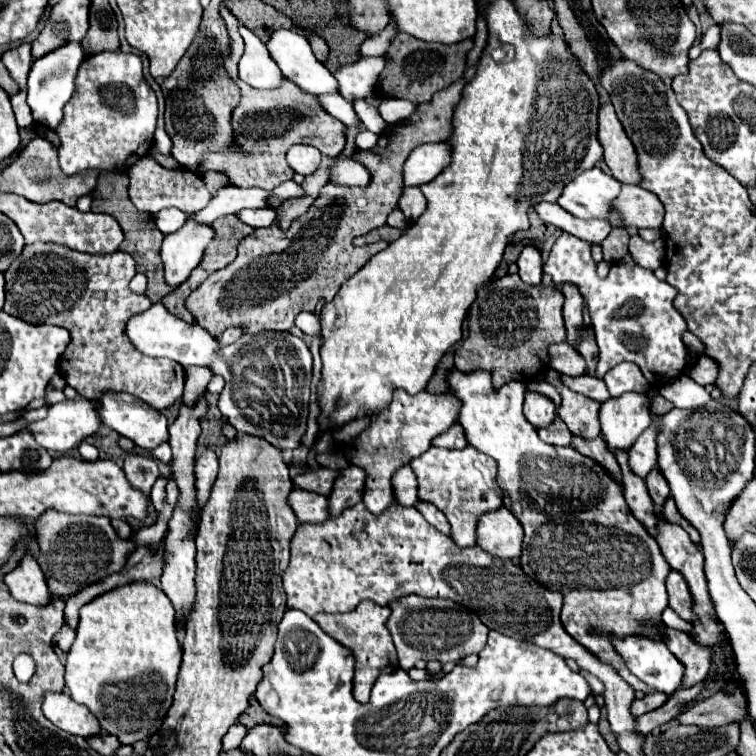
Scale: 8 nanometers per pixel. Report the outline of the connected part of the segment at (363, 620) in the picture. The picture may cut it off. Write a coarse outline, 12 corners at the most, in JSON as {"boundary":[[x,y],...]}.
{"boundary":[[362,601],[312,617],[356,661],[354,699],[398,669],[388,607]]}

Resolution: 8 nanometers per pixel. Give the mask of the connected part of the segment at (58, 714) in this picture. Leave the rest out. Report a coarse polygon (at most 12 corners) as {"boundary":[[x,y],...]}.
{"boundary":[[48,693],[42,711],[84,739],[102,733],[96,717],[66,693]]}

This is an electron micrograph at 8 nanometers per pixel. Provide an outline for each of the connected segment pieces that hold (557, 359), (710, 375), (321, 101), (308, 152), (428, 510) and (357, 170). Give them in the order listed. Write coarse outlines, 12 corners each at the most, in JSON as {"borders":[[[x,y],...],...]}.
{"borders":[[[568,343],[550,345],[550,367],[584,375],[586,363]],[[696,357],[688,375],[708,385],[716,381],[716,363]],[[338,93],[316,95],[326,113],[344,125],[360,127],[352,103]],[[294,145],[288,165],[300,175],[314,173],[322,159],[316,147]],[[424,501],[416,509],[440,533],[450,535],[450,525],[440,509]],[[352,157],[332,169],[336,185],[368,185],[370,173]]]}

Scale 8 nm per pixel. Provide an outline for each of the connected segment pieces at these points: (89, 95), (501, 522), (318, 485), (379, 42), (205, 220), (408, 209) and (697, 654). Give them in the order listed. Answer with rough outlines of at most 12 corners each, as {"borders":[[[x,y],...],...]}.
{"borders":[[[134,53],[88,55],[64,105],[64,173],[130,169],[158,103]],[[506,507],[484,513],[476,543],[500,559],[518,559],[520,521]],[[320,467],[312,473],[290,471],[298,489],[326,495],[338,471]],[[392,23],[360,45],[360,57],[380,57],[396,37]],[[224,187],[192,219],[210,225],[242,209],[268,207],[262,189]],[[404,187],[398,209],[416,219],[426,209],[418,187]],[[664,627],[662,637],[684,665],[680,689],[702,683],[710,669],[710,647]]]}

